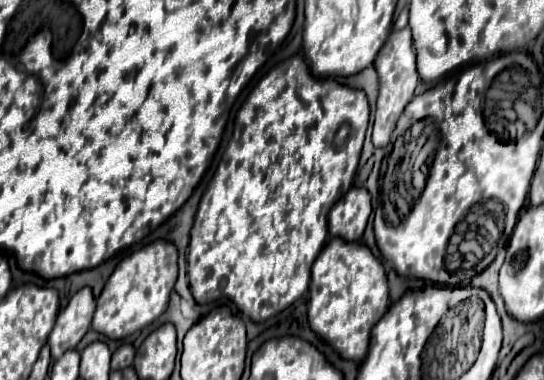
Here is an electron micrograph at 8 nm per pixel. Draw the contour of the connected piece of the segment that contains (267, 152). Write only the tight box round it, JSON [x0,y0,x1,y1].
[187,55,369,323]

